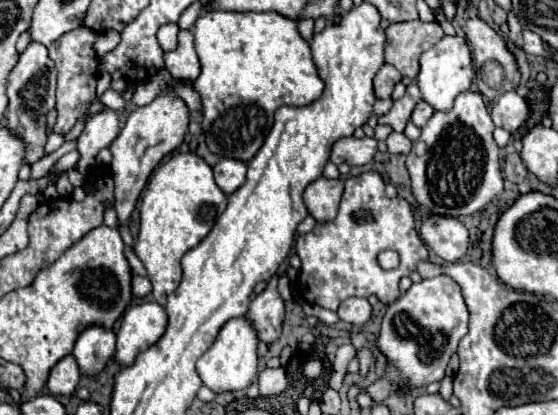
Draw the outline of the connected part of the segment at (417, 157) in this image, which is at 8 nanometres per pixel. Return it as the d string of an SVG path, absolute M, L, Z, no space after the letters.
M461 93L447 113L433 113L407 155L411 193L423 217L467 217L481 211L503 191L499 147L493 141L493 121L479 93Z

